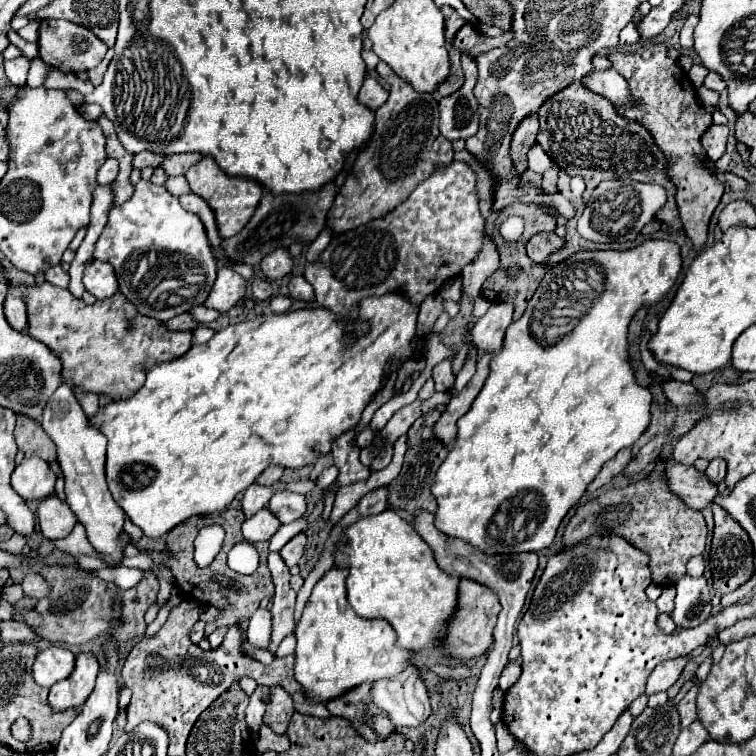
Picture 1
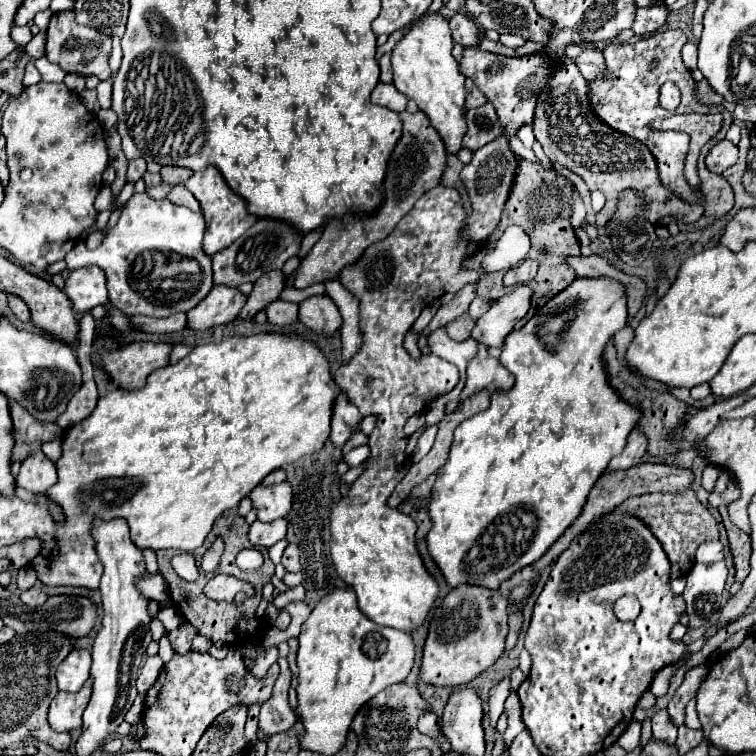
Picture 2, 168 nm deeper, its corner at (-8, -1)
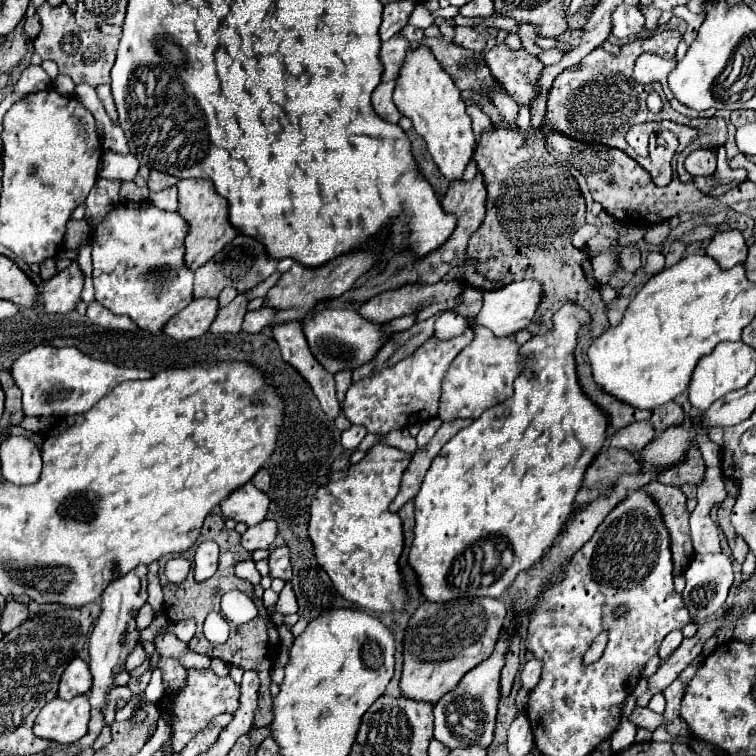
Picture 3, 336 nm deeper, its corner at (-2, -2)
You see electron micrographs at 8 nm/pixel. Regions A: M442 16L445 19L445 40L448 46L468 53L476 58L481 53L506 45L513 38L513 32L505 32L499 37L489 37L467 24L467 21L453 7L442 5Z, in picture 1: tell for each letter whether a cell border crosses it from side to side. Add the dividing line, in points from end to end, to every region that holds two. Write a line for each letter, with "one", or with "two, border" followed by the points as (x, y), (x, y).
A: two, border (466, 24), (455, 34), (451, 45)

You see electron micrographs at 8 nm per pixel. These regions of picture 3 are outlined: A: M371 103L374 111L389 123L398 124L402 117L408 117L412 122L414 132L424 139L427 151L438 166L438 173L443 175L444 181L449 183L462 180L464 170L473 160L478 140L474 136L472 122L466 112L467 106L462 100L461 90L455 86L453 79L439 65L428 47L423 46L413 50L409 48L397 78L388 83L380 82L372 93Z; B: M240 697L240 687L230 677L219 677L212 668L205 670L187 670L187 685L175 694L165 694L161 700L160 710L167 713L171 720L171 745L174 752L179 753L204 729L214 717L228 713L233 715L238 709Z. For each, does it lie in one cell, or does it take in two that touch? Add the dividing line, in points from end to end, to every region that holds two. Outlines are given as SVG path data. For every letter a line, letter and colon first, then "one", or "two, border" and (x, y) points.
A: two, border (395, 80), (396, 85), (393, 90), (392, 100), (397, 110), (403, 116)
B: one

